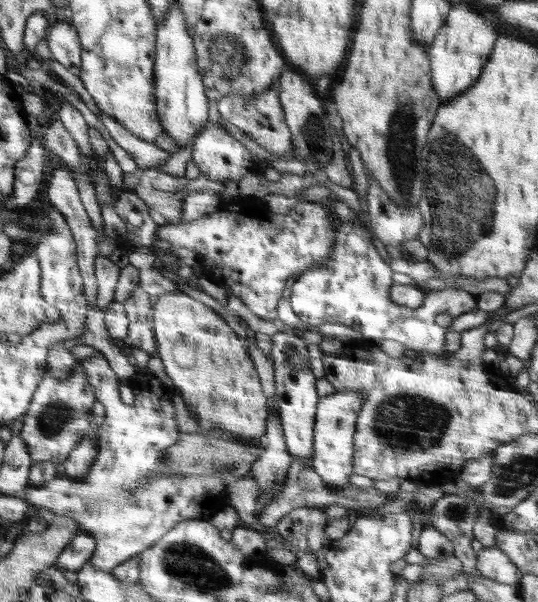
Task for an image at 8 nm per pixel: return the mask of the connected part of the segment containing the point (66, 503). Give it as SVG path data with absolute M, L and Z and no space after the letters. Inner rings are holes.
M97 353L79 364L85 369L95 397L105 407L93 467L81 480L71 479L60 471L41 486L25 487L21 497L33 507L45 507L52 515L69 517L79 523L78 533L93 537L97 544L89 560L95 569L110 572L157 543L177 523L206 520L226 508L229 480L219 474L186 476L159 472L166 465L167 449L179 439L171 393L172 390L178 393L174 387L167 388L159 379L151 379L147 391L135 390L134 402L127 405L118 397L116 374L105 356ZM149 473L155 473L155 478L147 480Z

